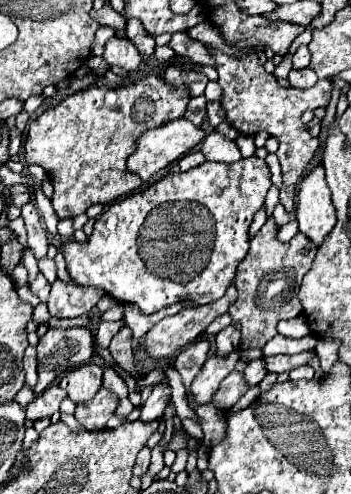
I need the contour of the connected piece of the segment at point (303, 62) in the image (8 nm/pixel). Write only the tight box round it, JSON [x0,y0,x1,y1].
[294,46,310,68]

